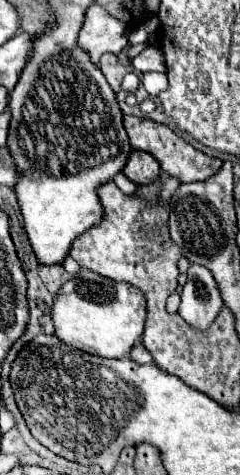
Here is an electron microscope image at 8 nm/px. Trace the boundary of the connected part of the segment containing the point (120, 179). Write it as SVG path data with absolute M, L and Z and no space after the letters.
M119 173L113 181L115 181L115 185L117 185L125 195L137 195L137 191L139 191L139 187L137 187L133 181L129 181L123 173Z

